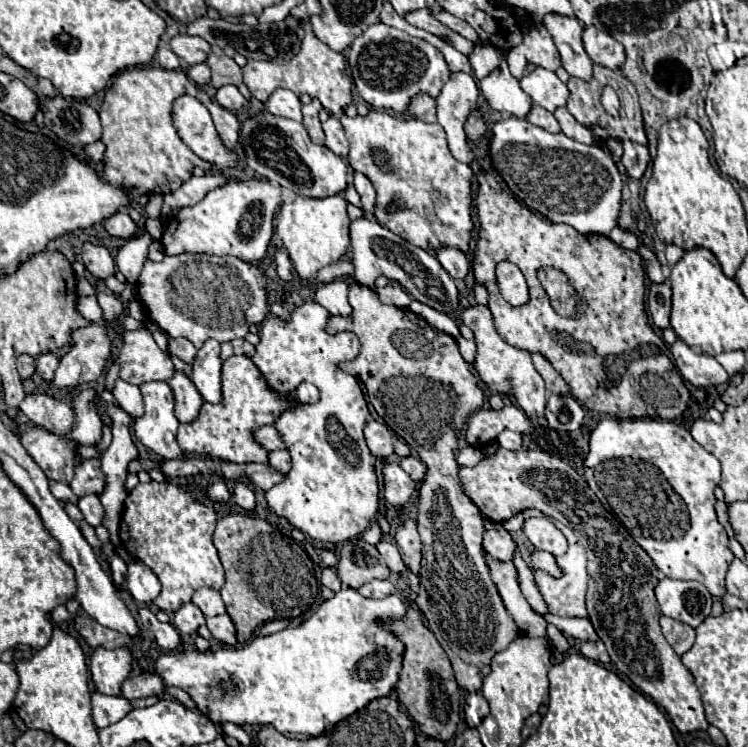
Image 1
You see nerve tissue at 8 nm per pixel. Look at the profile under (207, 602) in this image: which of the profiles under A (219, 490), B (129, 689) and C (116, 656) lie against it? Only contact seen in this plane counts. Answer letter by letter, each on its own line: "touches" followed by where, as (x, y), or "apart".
A: apart
B: apart
C: apart

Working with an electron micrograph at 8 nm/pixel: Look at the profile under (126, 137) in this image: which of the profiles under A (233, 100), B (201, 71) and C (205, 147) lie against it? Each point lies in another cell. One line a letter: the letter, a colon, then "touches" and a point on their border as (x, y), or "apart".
A: touches (222, 105)
B: touches (194, 80)
C: touches (212, 121)

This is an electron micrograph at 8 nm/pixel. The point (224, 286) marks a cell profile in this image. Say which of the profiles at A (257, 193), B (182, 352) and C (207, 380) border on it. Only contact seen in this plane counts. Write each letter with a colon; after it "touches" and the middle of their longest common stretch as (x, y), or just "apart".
A: touches (213, 255)
B: touches (186, 339)
C: touches (209, 339)

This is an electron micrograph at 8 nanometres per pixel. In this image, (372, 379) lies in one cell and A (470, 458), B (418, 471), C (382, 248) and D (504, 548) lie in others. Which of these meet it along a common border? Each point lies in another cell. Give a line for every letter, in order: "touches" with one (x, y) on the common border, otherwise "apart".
A: touches (455, 455)
B: touches (423, 464)
C: touches (362, 284)
D: touches (482, 542)

